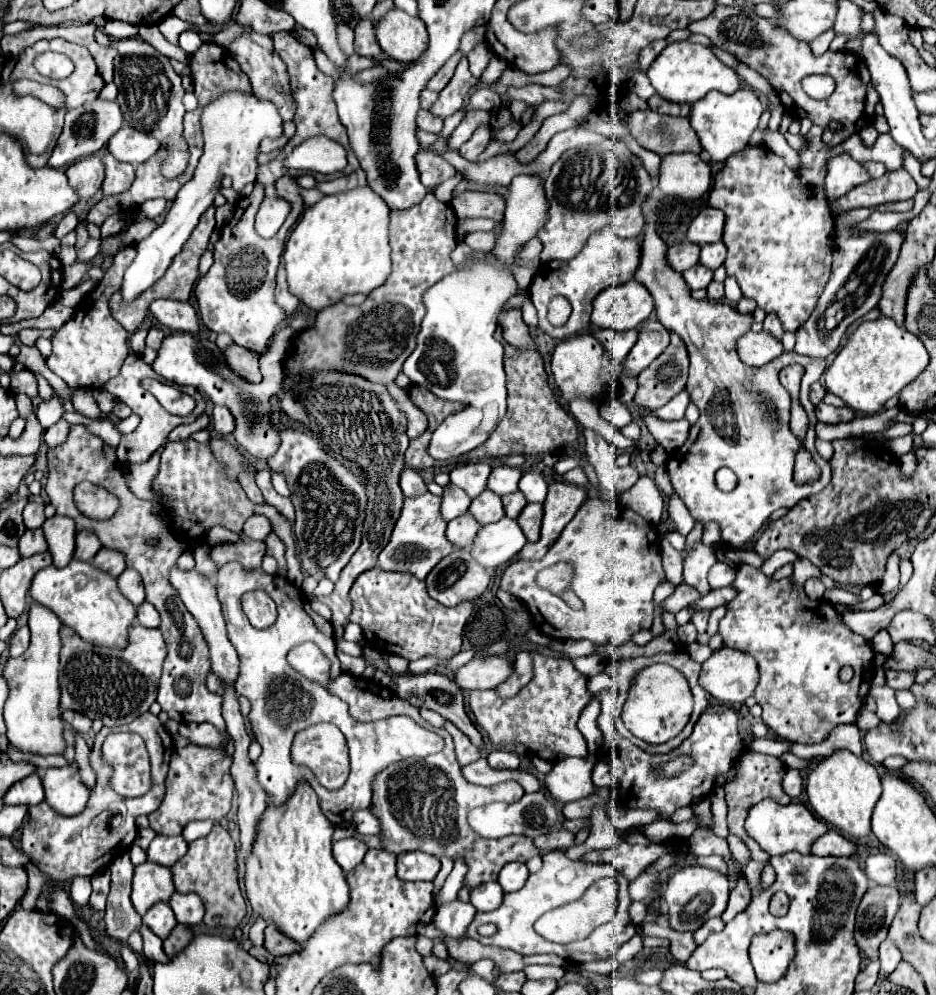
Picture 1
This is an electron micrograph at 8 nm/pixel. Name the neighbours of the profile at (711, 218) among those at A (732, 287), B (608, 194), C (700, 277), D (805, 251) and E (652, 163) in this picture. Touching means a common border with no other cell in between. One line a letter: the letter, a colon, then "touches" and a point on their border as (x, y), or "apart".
A: apart
B: apart
C: apart
D: touches (724, 218)
E: apart

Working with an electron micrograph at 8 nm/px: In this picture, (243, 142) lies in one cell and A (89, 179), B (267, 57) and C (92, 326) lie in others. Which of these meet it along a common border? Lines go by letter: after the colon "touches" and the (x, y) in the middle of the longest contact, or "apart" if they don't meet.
A: apart
B: touches (272, 103)
C: touches (128, 266)

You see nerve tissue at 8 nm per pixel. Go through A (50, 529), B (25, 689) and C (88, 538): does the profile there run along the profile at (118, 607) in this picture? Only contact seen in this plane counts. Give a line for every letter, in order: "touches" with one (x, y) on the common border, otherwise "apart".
A: touches (64, 566)
B: touches (49, 608)
C: touches (82, 560)

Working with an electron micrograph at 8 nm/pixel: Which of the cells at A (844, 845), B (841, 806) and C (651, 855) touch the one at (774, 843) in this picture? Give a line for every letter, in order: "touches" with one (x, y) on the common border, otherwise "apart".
A: touches (818, 838)
B: touches (819, 816)
C: apart

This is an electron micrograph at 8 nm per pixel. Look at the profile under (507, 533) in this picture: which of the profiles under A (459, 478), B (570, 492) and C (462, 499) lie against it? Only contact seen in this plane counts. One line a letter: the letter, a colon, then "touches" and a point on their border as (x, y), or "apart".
A: apart
B: touches (521, 549)
C: apart

